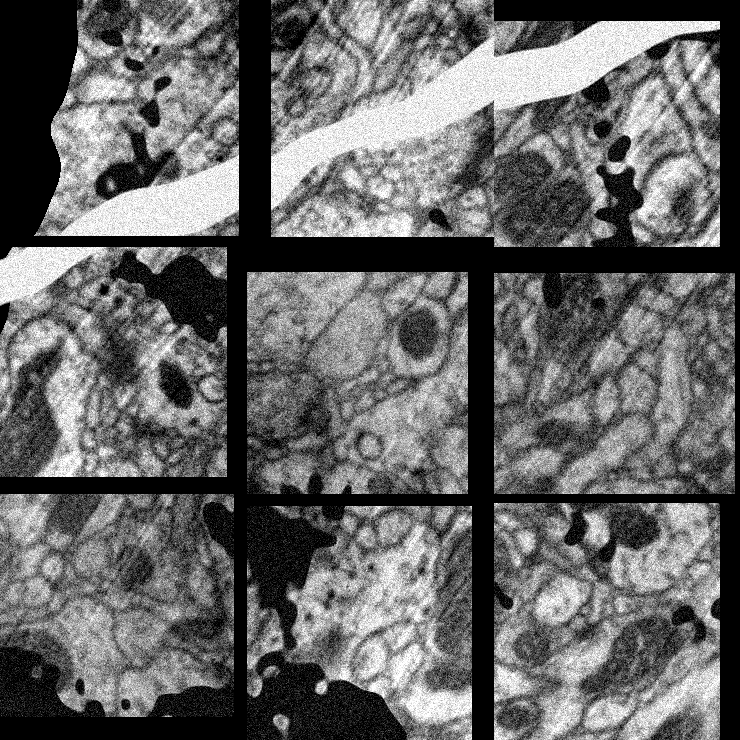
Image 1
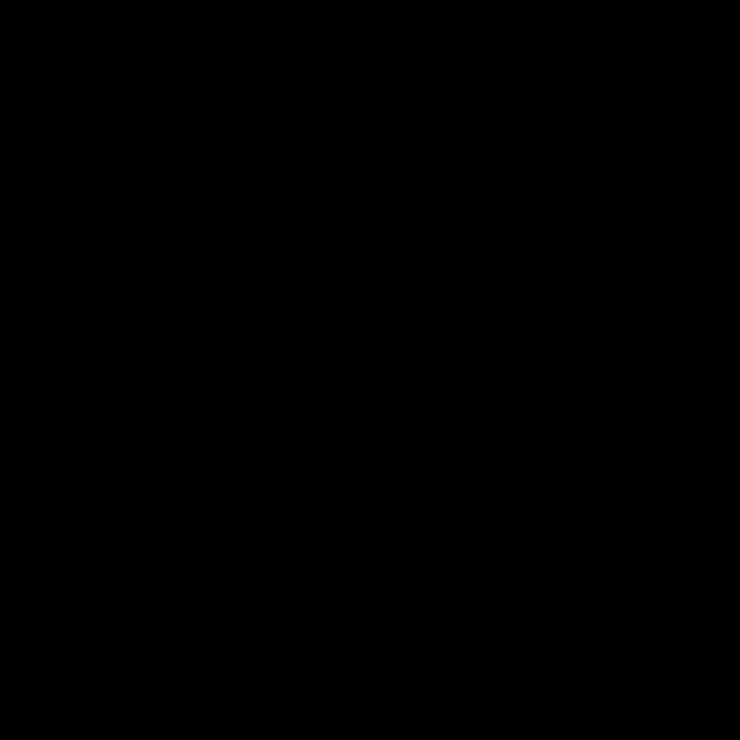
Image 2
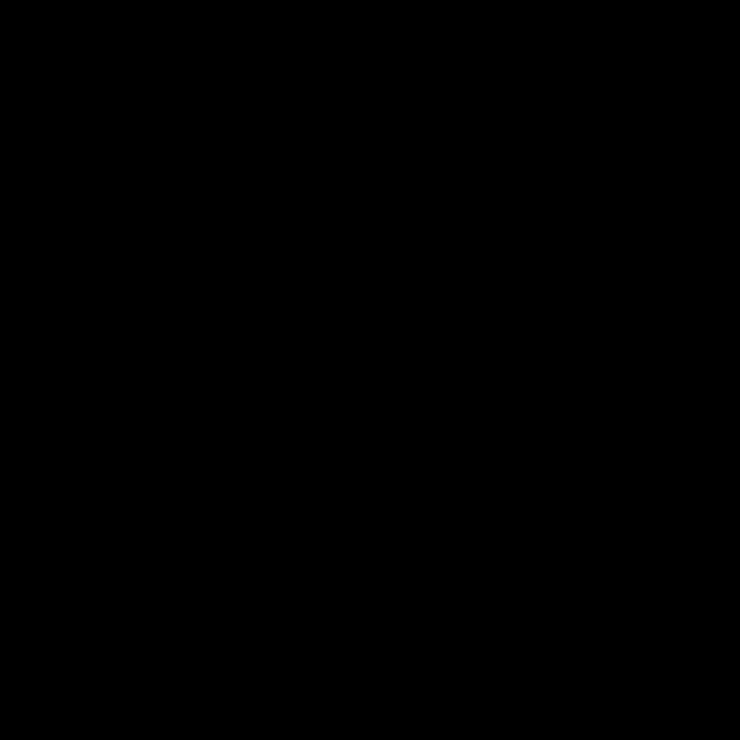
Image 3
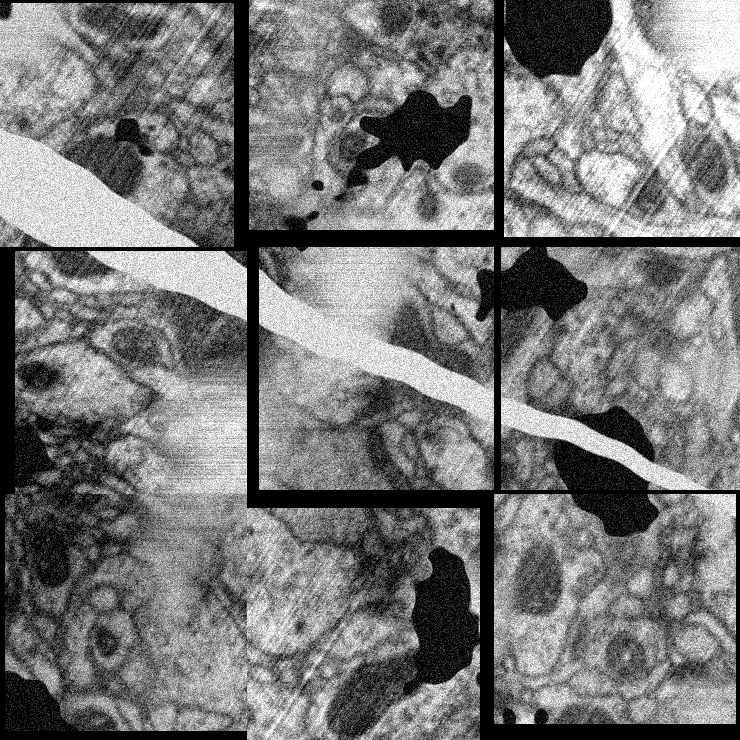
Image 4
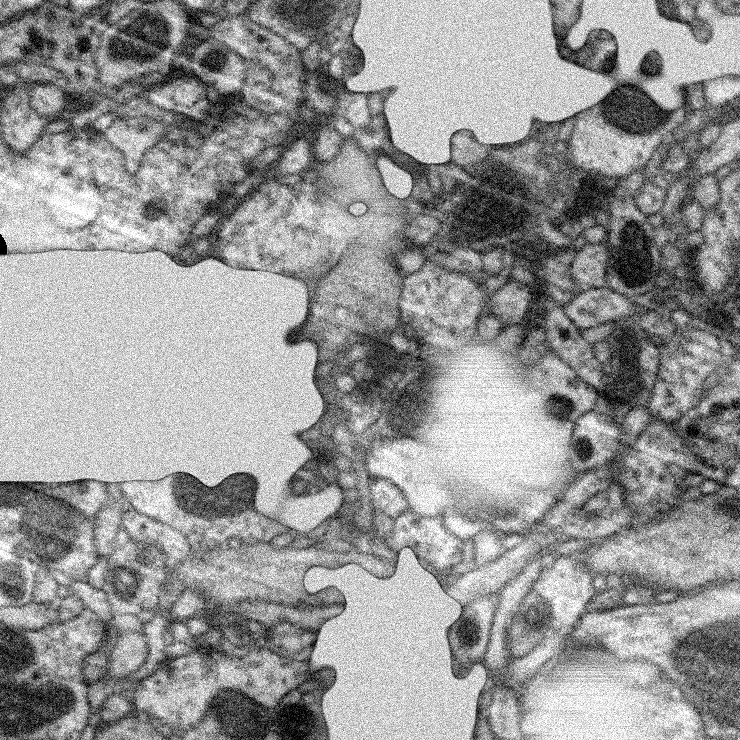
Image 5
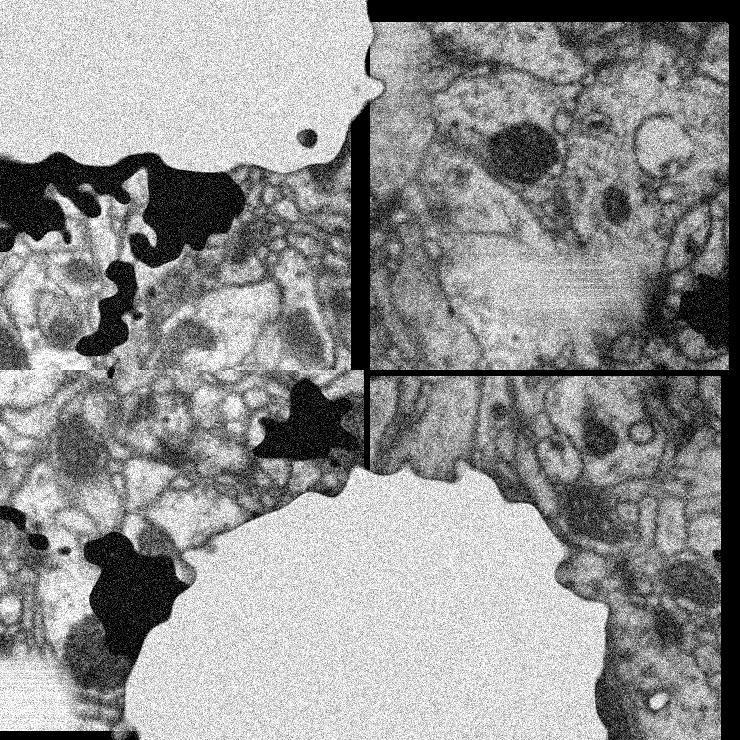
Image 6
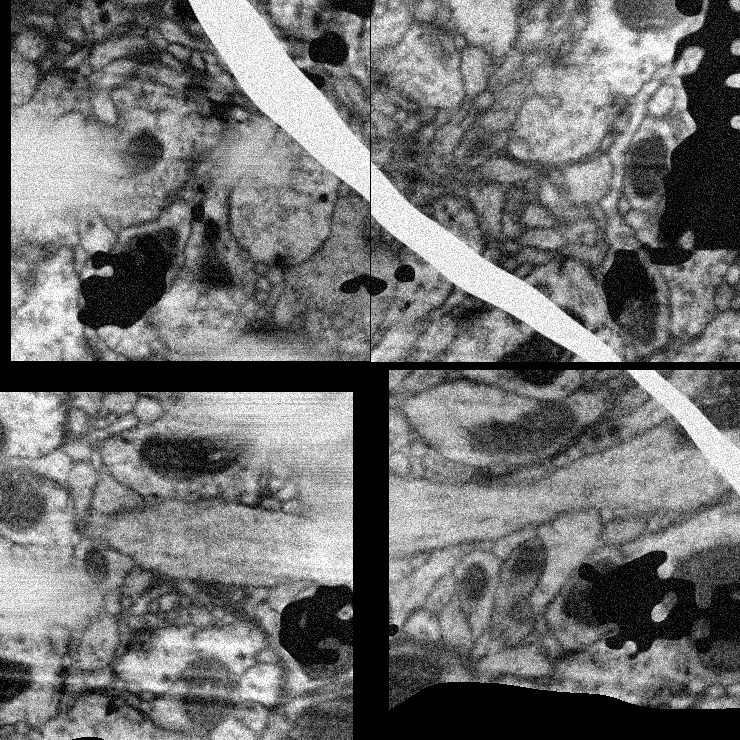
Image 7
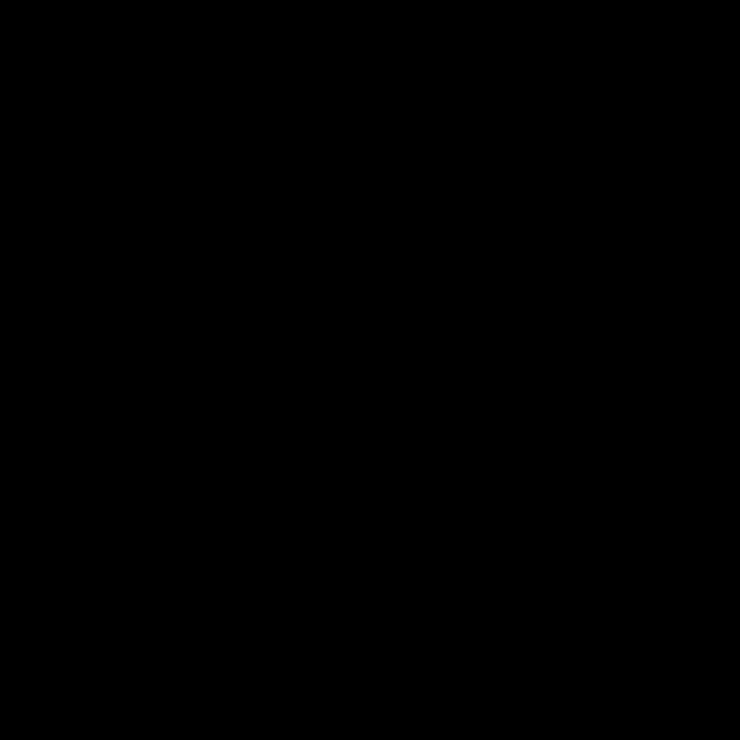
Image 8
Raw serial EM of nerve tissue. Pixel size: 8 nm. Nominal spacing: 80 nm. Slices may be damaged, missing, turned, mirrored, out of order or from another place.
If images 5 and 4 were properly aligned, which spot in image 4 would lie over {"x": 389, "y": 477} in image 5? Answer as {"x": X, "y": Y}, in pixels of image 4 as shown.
{"x": 524, "y": 386}

